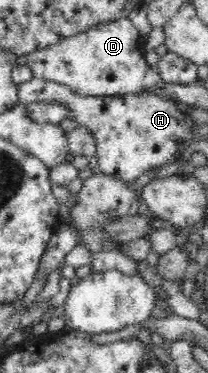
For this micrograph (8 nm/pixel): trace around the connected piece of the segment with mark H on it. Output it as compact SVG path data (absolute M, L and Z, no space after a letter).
M33 77L24 83L19 83L18 101L23 106L30 106L32 103L50 103L61 105L68 108L68 118L73 119L78 126L88 128L96 138L96 156L98 157L98 165L101 173L105 173L123 179L127 182L133 182L133 178L141 176L149 166L155 164L165 164L171 154L175 152L175 144L179 138L187 136L187 128L191 124L191 118L186 113L181 114L177 103L168 100L162 94L157 94L156 91L139 91L133 94L117 94L113 96L83 96L77 95L67 85L59 84L55 81L41 80Z

